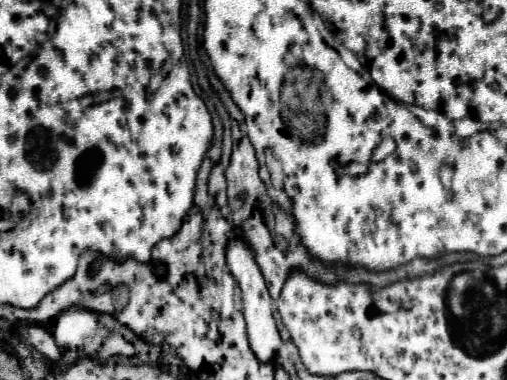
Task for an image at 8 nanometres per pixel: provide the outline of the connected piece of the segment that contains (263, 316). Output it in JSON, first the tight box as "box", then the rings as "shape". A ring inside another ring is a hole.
{"box":[227,238,281,362],"shape":[[[231,238],[229,240],[229,246],[227,246],[227,266],[231,270],[231,274],[235,276],[239,288],[241,288],[241,294],[243,294],[243,312],[245,312],[245,322],[247,322],[247,336],[249,336],[249,344],[255,352],[255,356],[261,360],[261,362],[269,362],[279,346],[281,346],[281,336],[277,332],[277,326],[275,326],[275,318],[273,318],[273,300],[267,292],[267,286],[265,286],[265,280],[263,280],[263,274],[253,258],[253,250],[249,250],[249,246],[245,246],[245,242],[241,242],[241,238]]]}

